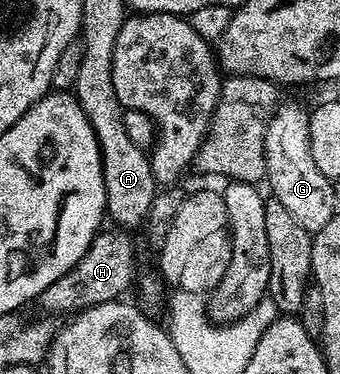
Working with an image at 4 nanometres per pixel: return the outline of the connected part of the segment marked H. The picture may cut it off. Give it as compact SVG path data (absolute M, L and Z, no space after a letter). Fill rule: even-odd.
M122 229L106 230L99 230L90 242L84 257L80 257L75 267L68 269L64 277L52 281L52 285L48 285L48 289L44 289L44 293L38 295L36 306L42 310L39 312L50 317L66 314L69 316L71 313L82 312L87 307L96 306L98 303L117 300L126 295L124 293L130 286L130 290L135 286L134 259L126 255L127 232Z

